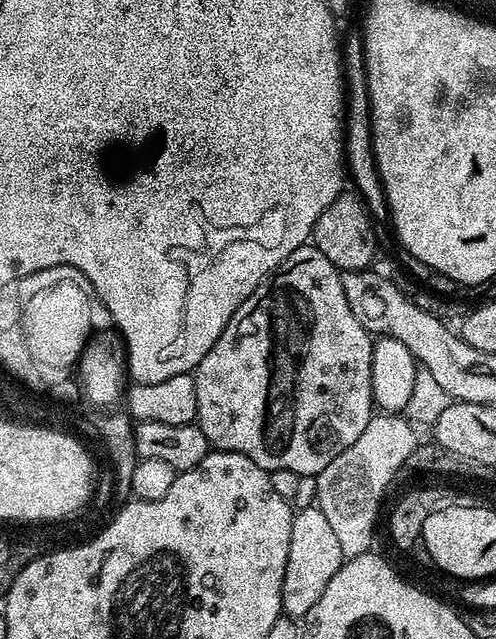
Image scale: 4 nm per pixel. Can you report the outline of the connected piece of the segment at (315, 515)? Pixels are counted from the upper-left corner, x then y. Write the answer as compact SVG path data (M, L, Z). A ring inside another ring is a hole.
M315 505L299 508L292 517L290 557L286 561L286 573L282 581L283 614L297 621L303 620L310 609L314 609L318 597L322 597L322 589L330 585L330 577L338 573L344 561L342 545L338 545L338 537L326 513L322 513Z

